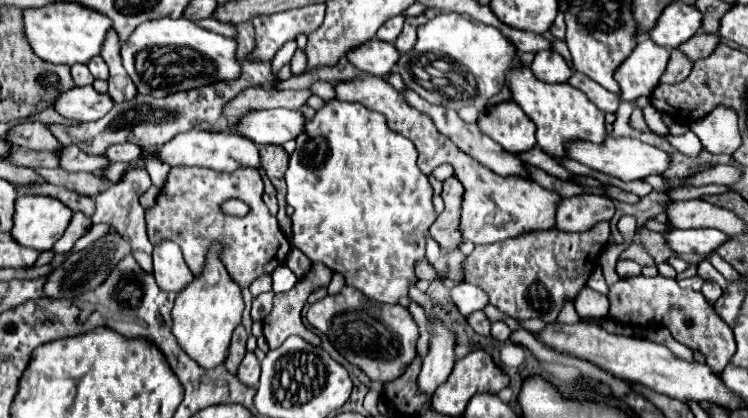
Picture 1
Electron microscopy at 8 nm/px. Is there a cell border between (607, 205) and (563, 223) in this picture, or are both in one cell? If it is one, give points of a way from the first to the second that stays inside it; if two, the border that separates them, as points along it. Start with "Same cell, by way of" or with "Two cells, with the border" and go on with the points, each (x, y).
Same cell, by way of (579, 221)

